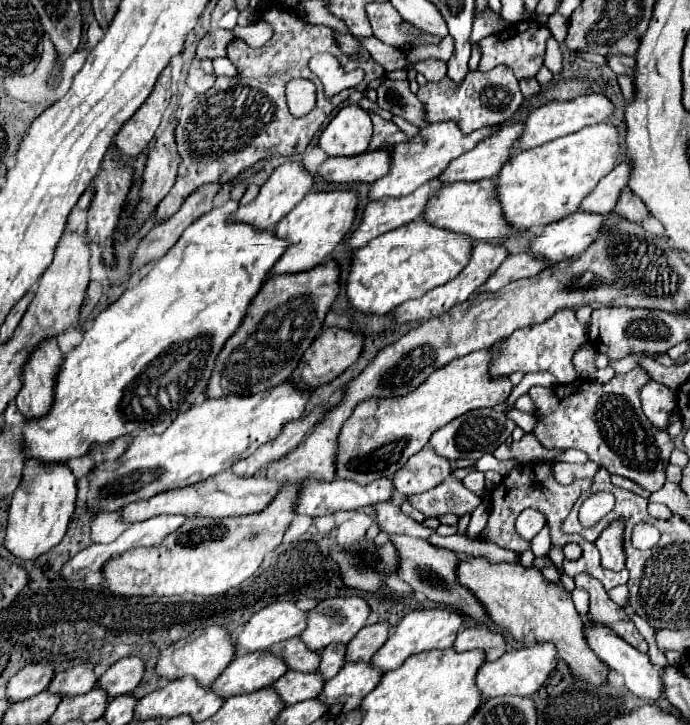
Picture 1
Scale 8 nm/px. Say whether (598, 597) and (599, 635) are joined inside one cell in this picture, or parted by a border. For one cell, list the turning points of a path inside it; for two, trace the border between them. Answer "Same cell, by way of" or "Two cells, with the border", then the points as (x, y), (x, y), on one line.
Two cells, with the border (586, 619), (591, 620), (592, 623), (609, 627), (622, 637), (624, 641), (630, 643), (632, 647), (646, 651)

